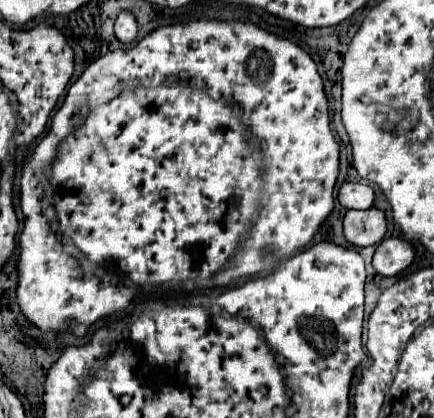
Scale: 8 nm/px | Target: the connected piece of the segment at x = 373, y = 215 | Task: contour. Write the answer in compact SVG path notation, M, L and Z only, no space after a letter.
M378 208L348 210L344 216L344 236L352 246L378 244L386 234L386 218Z

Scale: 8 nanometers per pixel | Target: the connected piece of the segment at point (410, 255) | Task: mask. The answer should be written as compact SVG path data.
M386 238L378 244L372 266L380 276L396 276L414 262L414 246L402 238Z

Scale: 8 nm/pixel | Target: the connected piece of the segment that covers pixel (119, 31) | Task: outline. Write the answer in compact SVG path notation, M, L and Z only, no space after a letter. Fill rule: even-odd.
M122 12L118 18L116 18L116 24L114 24L114 32L116 32L116 38L124 44L132 42L138 34L138 24L136 24L136 18L130 14L130 12Z

